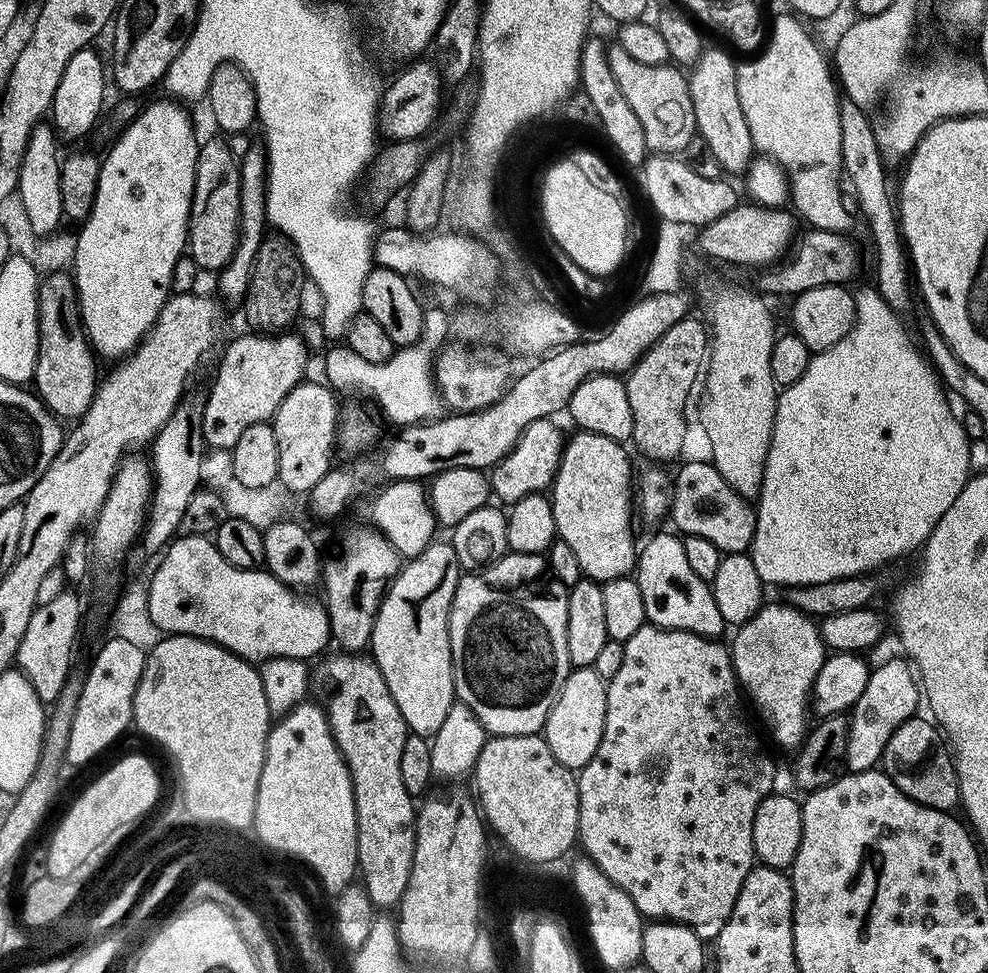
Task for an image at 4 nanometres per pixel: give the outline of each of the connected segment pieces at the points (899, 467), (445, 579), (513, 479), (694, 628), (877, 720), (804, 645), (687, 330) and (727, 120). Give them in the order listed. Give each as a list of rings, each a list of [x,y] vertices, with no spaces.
[[[857,287],[854,295],[856,321],[853,322],[851,330],[838,342],[834,342],[834,346],[815,353],[800,380],[785,387],[776,397],[773,436],[770,438],[760,492],[754,504],[756,529],[750,549],[754,570],[758,570],[758,578],[762,578],[765,586],[777,584],[780,590],[787,590],[818,582],[834,582],[851,576],[863,576],[871,573],[871,568],[880,568],[883,564],[906,555],[907,552],[915,553],[928,540],[934,526],[938,526],[938,518],[942,518],[942,514],[950,510],[954,498],[962,494],[962,486],[966,486],[970,475],[970,441],[964,433],[961,417],[952,413],[952,408],[944,397],[944,384],[941,383],[929,357],[925,353],[923,356],[916,349],[911,334],[904,329],[904,324],[900,321],[903,320],[901,313],[893,310],[875,287]]]
[[[451,543],[429,544],[422,554],[411,557],[388,585],[374,622],[370,655],[382,670],[402,718],[417,736],[432,738],[454,703],[448,615],[461,575]]]
[[[552,418],[531,422],[510,452],[491,469],[490,492],[495,499],[497,496],[501,500],[501,505],[511,506],[530,494],[544,494],[551,489],[566,443],[566,432],[555,422]]]
[[[667,531],[650,537],[645,544],[643,541],[636,557],[634,579],[638,582],[638,590],[642,590],[648,623],[709,638],[723,637],[726,625],[714,603],[709,581],[698,578],[688,565],[683,539],[675,531]]]
[[[904,658],[900,660],[888,660],[885,664],[880,664],[871,669],[868,674],[868,681],[866,682],[866,690],[862,690],[862,698],[858,698],[858,702],[853,708],[850,709],[850,719],[848,721],[848,741],[846,742],[846,754],[844,755],[844,762],[848,772],[870,772],[873,771],[881,763],[881,756],[883,751],[886,750],[886,744],[890,741],[890,736],[894,734],[898,726],[902,726],[908,719],[915,717],[918,710],[916,707],[921,707],[922,704],[922,689],[918,683],[918,677],[909,661]]]
[[[768,602],[735,632],[730,651],[737,683],[756,704],[775,740],[786,748],[797,749],[810,728],[806,710],[809,712],[813,680],[826,659],[817,623],[788,604]]]
[[[692,319],[674,322],[674,326],[670,326],[670,330],[666,330],[658,342],[654,342],[654,346],[645,350],[623,381],[633,418],[631,443],[636,443],[637,450],[652,462],[674,459],[688,440],[688,420],[684,417],[684,407],[696,384],[696,375],[699,377],[705,367],[710,347],[710,332],[705,321]]]
[[[709,47],[691,65],[688,85],[690,102],[694,102],[694,118],[699,139],[703,140],[710,154],[718,158],[725,173],[744,174],[754,159],[754,149],[750,126],[746,126],[746,114],[742,114],[742,102],[738,102],[737,67],[737,61],[732,61],[722,49]]]

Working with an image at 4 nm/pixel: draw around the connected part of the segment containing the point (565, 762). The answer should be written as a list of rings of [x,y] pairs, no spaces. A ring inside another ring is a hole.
[[[573,667],[542,729],[545,742],[562,766],[579,770],[594,758],[606,722],[606,681],[592,667]]]

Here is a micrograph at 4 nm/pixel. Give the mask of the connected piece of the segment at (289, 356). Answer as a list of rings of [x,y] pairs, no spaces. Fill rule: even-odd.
[[[248,334],[240,336],[228,344],[220,365],[216,368],[216,377],[212,380],[212,389],[207,389],[202,414],[202,434],[205,445],[209,449],[224,448],[231,450],[242,438],[242,433],[250,426],[271,421],[276,415],[278,406],[282,406],[282,398],[294,390],[305,379],[304,371],[308,368],[308,348],[292,334]]]

